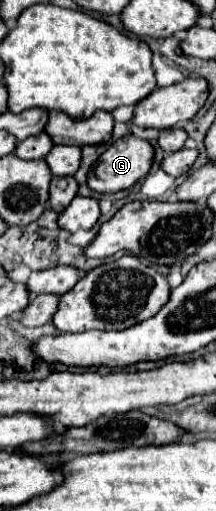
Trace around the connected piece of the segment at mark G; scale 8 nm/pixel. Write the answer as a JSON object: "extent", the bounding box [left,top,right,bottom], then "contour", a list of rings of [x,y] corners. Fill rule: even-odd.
{"extent":[86,137,154,193],"contour":[[[122,137],[118,141],[114,141],[96,161],[96,165],[88,171],[86,179],[88,179],[88,187],[98,191],[98,193],[118,193],[124,191],[128,187],[132,187],[136,181],[140,181],[142,177],[146,177],[146,173],[150,171],[152,165],[152,157],[154,157],[154,149],[148,141],[138,139],[138,137]]]}

